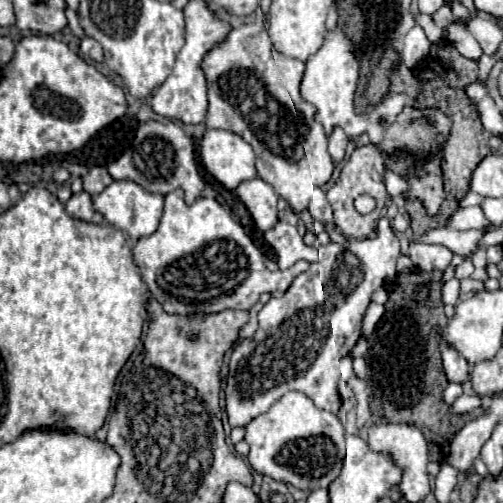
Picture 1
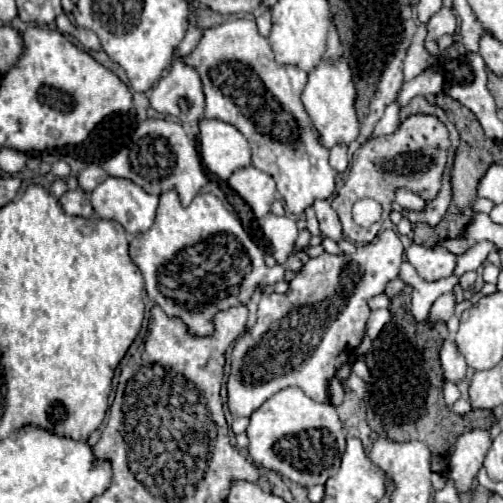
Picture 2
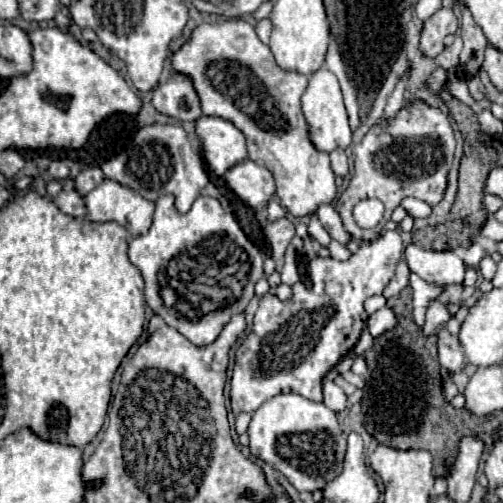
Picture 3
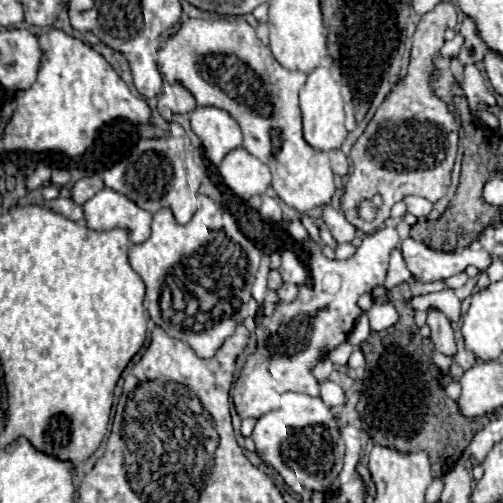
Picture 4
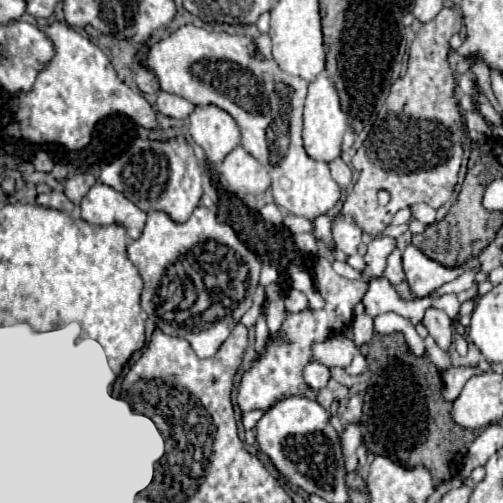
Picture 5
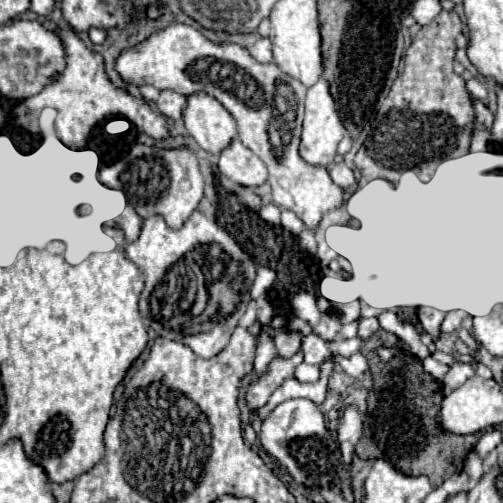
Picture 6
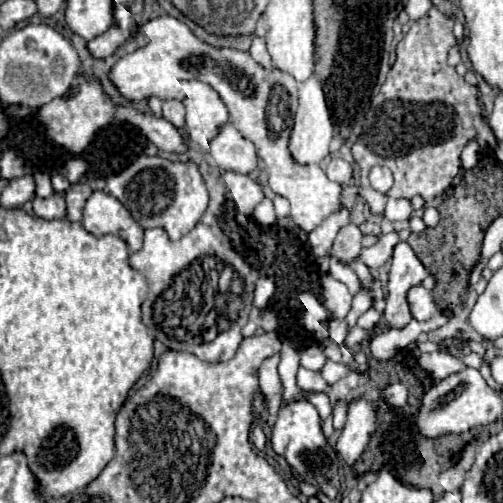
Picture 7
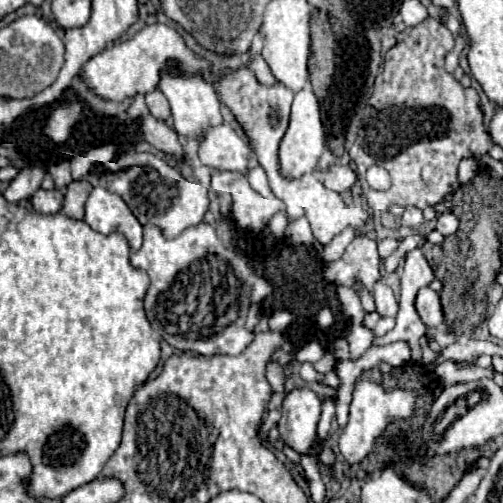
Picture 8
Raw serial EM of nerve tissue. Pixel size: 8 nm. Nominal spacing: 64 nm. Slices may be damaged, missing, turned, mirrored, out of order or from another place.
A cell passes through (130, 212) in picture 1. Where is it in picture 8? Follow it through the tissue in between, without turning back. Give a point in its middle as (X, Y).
(105, 212)

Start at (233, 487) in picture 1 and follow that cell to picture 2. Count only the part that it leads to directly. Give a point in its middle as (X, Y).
(242, 496)

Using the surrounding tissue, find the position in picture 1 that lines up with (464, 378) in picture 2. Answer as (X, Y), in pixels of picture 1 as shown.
(463, 371)

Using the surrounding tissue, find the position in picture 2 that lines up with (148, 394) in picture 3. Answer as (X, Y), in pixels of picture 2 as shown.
(148, 394)

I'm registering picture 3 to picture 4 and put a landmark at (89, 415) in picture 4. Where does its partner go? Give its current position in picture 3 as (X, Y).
(87, 409)

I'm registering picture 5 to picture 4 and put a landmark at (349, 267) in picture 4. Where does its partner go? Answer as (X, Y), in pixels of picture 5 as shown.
(351, 273)

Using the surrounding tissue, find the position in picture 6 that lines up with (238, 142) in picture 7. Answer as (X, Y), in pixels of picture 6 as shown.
(243, 149)

